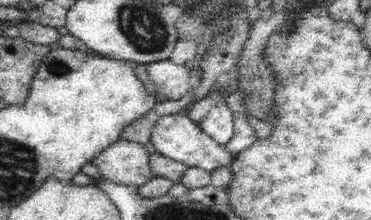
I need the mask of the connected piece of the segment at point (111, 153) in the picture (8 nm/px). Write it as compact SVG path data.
M118 140L94 156L92 164L98 169L99 178L139 187L153 177L149 160L143 145Z

